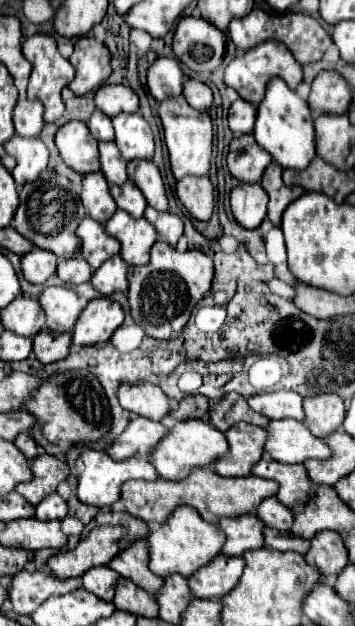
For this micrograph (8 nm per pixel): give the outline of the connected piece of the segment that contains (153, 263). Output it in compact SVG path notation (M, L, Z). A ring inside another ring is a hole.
M157 239L153 249L151 249L151 261L143 267L129 267L129 305L131 305L131 315L139 327L149 337L155 339L171 339L173 333L181 333L185 323L189 321L189 315L193 307L209 293L211 289L211 279L213 279L213 261L205 253L197 249L189 249L185 253L179 253L175 247L167 245L167 241Z

